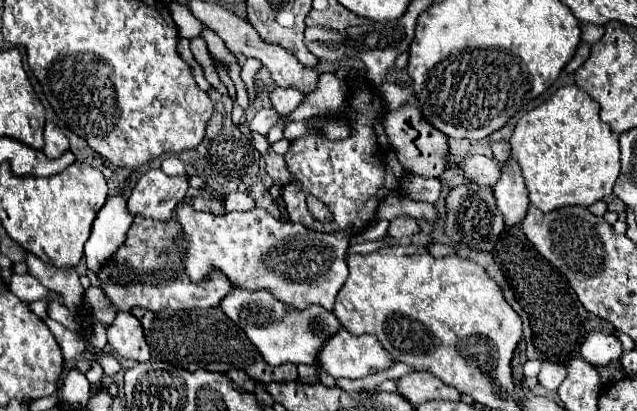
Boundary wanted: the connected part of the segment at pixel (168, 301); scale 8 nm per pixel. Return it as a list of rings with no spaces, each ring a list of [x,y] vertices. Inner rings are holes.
[[[137,215],[127,233],[127,241],[99,273],[101,289],[113,301],[113,307],[107,311],[95,311],[95,309],[83,307],[81,315],[83,317],[93,315],[99,321],[111,323],[117,311],[131,311],[135,305],[151,309],[151,311],[217,307],[219,301],[233,289],[231,283],[221,273],[215,273],[209,281],[203,281],[203,283],[189,281],[189,277],[181,273],[183,265],[179,261],[177,245],[173,245],[173,239],[177,239],[179,233],[181,233],[181,227],[175,219],[163,223],[163,221],[155,221],[155,219]],[[161,251],[167,251],[167,253],[161,253]]]

